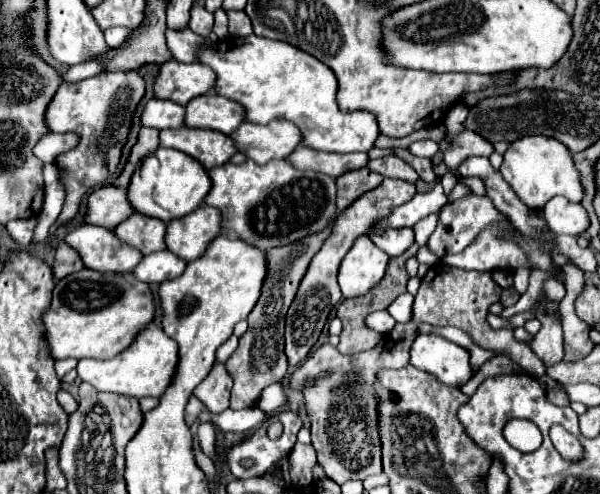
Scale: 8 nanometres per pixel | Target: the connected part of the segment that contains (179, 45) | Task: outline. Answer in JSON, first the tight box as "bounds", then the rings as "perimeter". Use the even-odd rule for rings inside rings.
{"bounds":[167,27,207,63],"perimeter":[[[189,27],[185,29],[167,29],[167,47],[173,53],[173,57],[181,63],[195,63],[199,47],[207,43],[207,39],[201,39],[201,35],[193,35]]]}

